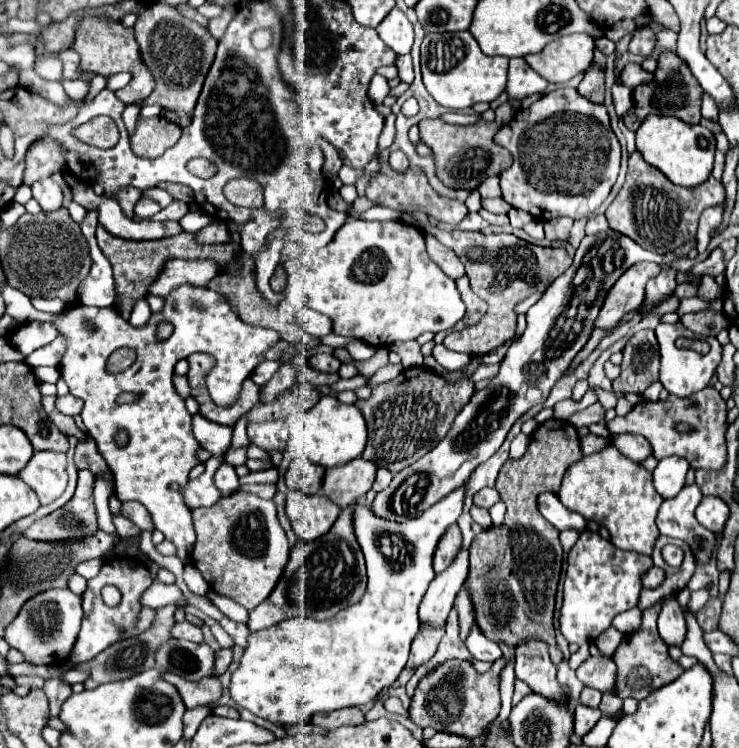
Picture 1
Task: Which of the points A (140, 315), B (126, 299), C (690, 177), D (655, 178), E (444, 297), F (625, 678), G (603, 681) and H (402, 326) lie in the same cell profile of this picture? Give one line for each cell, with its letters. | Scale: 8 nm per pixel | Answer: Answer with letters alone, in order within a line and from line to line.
A
B
C
D
E H
F
G

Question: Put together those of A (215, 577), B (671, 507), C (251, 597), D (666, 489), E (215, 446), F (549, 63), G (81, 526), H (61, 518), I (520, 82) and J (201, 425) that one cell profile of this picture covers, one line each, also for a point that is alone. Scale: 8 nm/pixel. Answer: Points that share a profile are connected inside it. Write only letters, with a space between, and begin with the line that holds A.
A C
B
D
E J
F
G H
I

